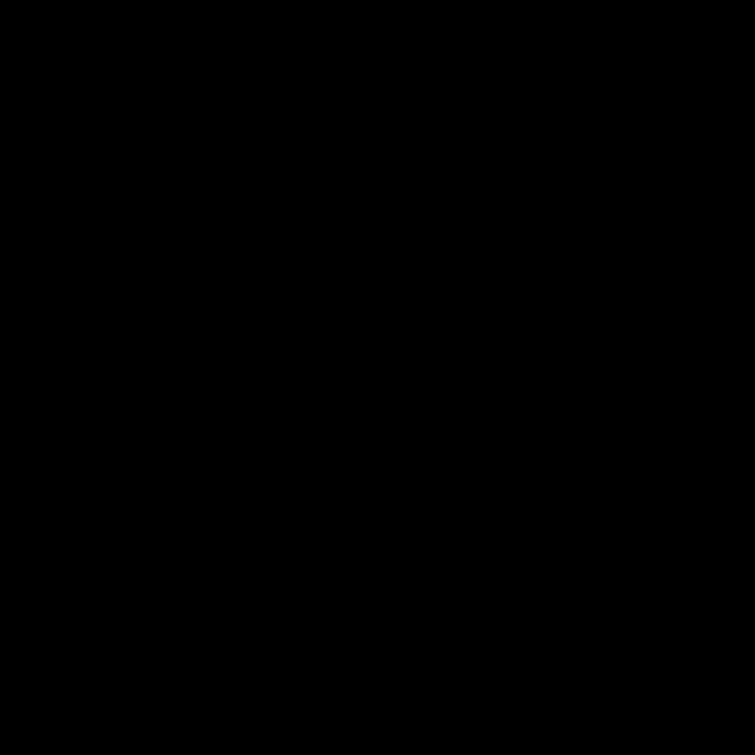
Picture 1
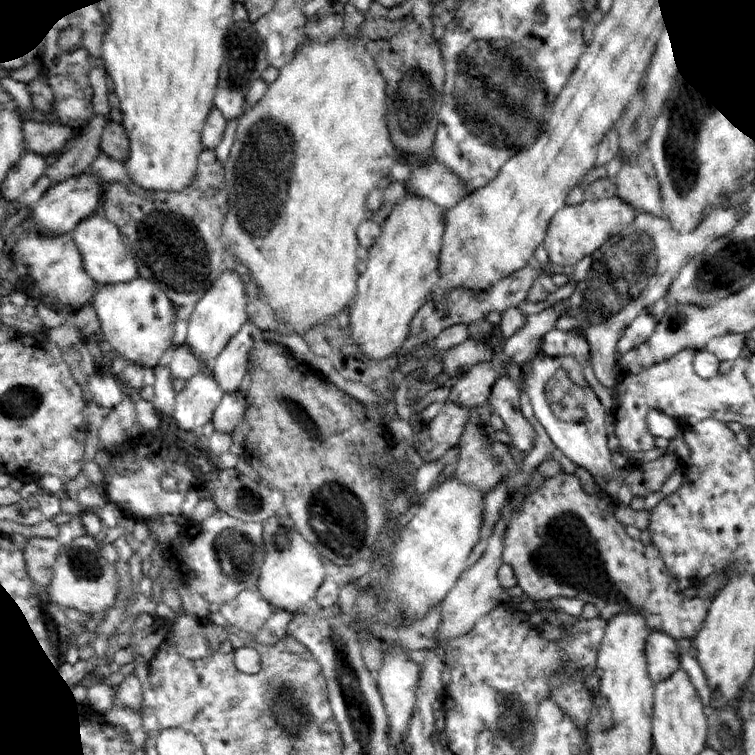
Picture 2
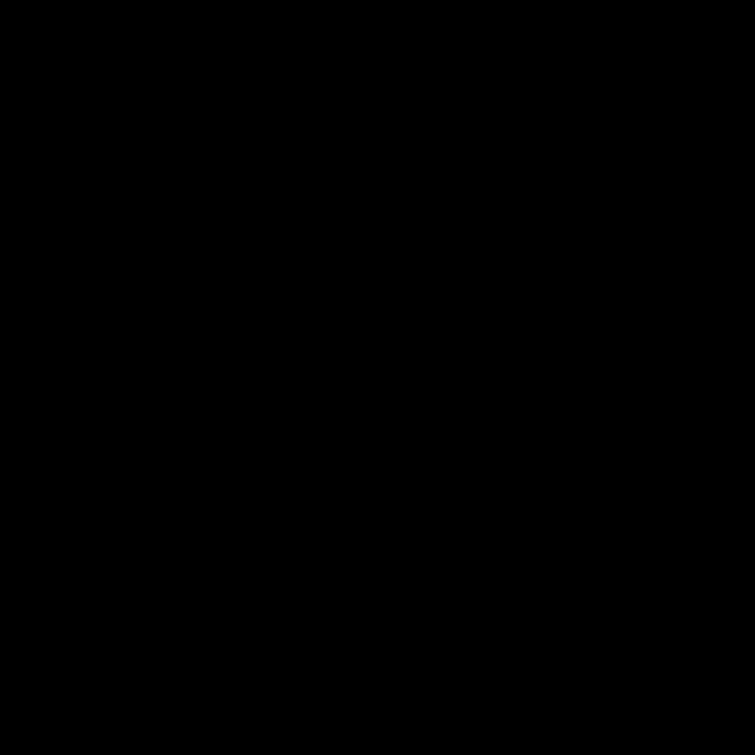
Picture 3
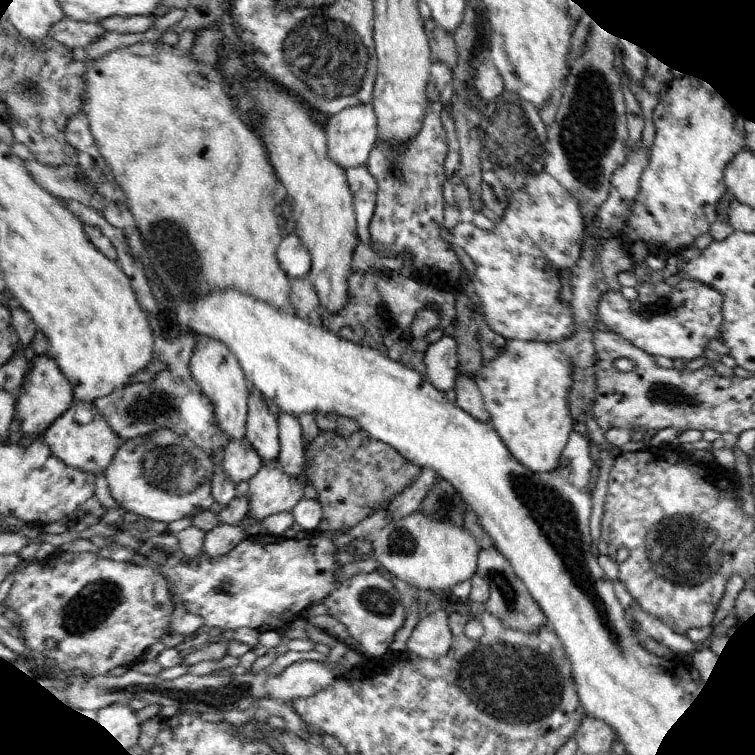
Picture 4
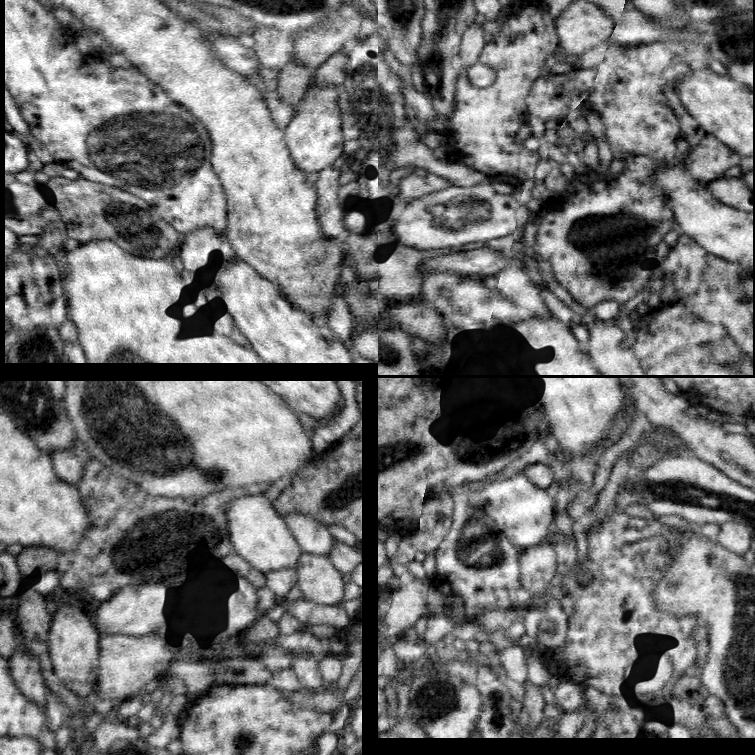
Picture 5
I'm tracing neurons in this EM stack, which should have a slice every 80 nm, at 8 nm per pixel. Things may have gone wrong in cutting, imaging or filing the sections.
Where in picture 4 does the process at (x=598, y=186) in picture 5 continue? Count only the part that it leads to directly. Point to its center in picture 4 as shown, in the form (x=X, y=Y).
(x=675, y=397)

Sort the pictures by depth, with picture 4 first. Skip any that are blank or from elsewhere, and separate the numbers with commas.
4, 2, 5

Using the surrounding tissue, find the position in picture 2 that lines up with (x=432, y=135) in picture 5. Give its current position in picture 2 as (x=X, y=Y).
(x=628, y=341)

